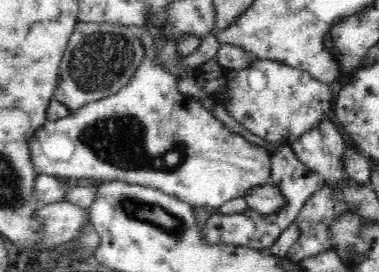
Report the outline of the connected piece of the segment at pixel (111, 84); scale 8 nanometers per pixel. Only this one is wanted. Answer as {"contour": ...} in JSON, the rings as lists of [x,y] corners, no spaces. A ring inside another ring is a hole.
{"contour":[[[77,22],[62,55],[53,99],[68,107],[69,111],[76,112],[89,103],[116,95],[129,83],[143,58],[143,44],[131,27]]]}

